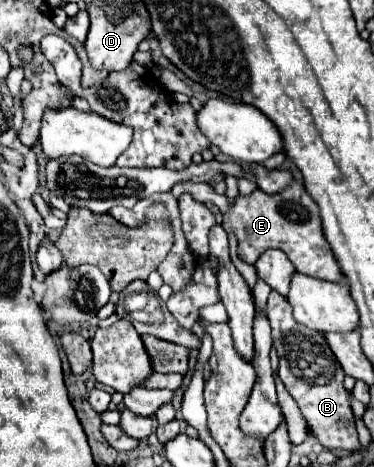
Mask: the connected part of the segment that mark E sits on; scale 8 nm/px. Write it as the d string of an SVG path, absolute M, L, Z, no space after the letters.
M300 180L292 182L286 190L272 194L272 196L262 192L260 188L256 188L248 196L236 196L234 198L236 202L230 200L226 194L216 194L216 190L208 183L187 181L180 182L172 188L172 194L176 194L176 196L180 196L184 192L192 194L196 200L210 200L220 208L222 226L226 232L232 232L236 236L238 256L244 262L254 264L266 248L278 248L288 256L288 260L294 264L294 268L302 274L322 278L322 280L330 280L330 282L344 280L344 276L336 264L336 258L332 256L332 248L322 234L322 222L320 222L318 206L308 196L308 192L304 190Z

